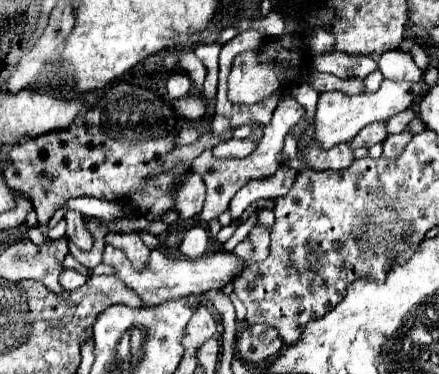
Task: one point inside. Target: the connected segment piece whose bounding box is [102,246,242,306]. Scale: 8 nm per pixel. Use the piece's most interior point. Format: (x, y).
(165, 278)

